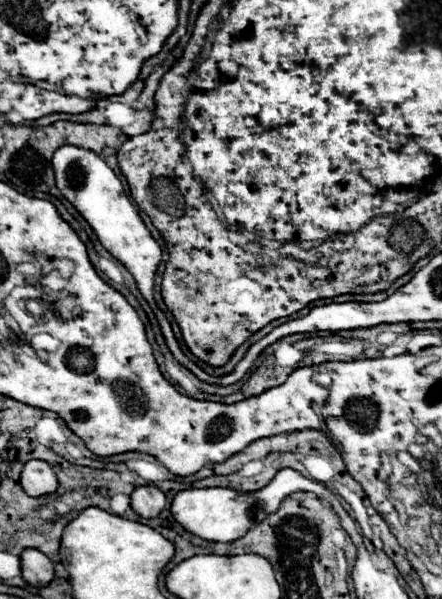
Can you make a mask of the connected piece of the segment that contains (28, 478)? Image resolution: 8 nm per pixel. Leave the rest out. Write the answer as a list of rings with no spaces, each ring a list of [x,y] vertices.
[[[28,461],[22,469],[20,485],[30,497],[42,497],[58,489],[58,479],[46,461]]]

